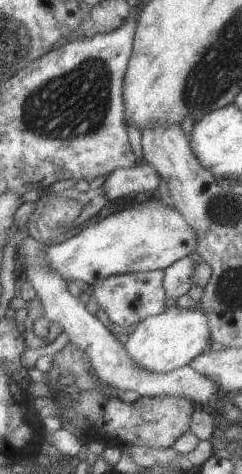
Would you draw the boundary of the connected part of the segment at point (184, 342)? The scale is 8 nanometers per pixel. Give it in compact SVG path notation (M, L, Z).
M200 304L194 309L181 307L167 308L163 314L153 315L142 320L131 332L123 345L125 352L139 368L150 373L168 373L172 370L190 365L211 341L206 314Z

